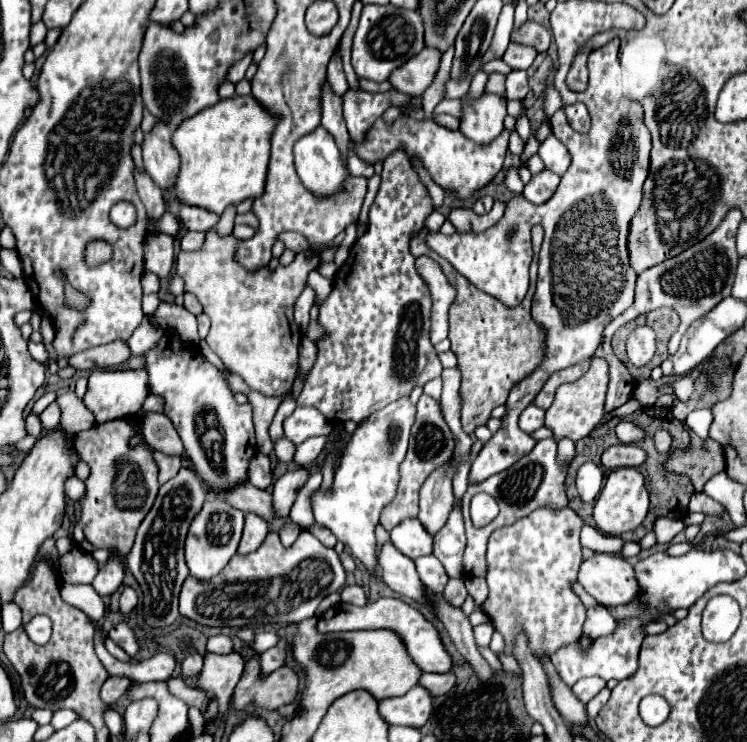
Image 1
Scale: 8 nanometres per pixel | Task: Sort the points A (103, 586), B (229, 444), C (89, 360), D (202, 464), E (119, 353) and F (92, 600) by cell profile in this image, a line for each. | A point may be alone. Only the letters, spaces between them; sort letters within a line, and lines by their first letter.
A
B D
C E
F

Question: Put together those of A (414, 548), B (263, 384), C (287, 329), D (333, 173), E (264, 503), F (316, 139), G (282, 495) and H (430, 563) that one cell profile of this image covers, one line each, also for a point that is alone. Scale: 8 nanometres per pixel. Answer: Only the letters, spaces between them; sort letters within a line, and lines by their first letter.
A
B C
D F
E
G
H

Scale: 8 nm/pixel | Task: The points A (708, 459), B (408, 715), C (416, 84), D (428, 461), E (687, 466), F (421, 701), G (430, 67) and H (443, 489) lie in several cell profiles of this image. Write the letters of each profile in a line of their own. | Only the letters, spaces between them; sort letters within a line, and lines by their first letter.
A E
B F
C G
D
H

